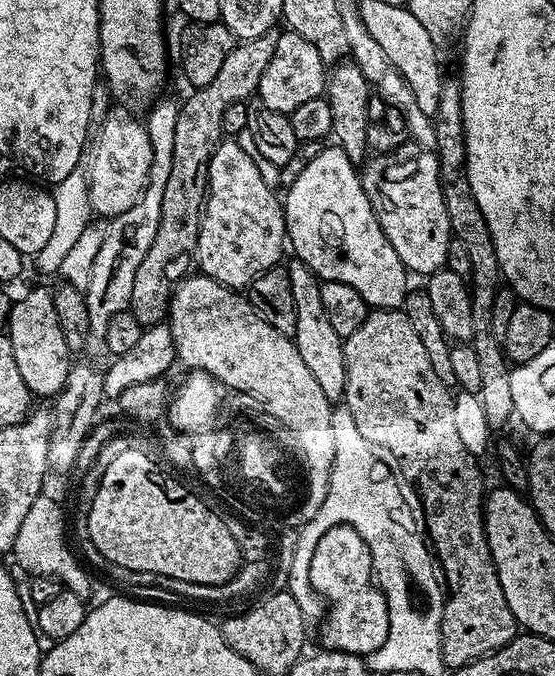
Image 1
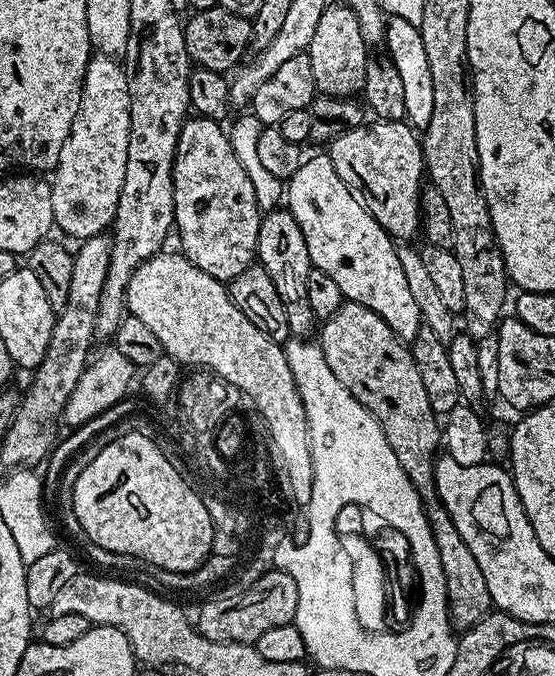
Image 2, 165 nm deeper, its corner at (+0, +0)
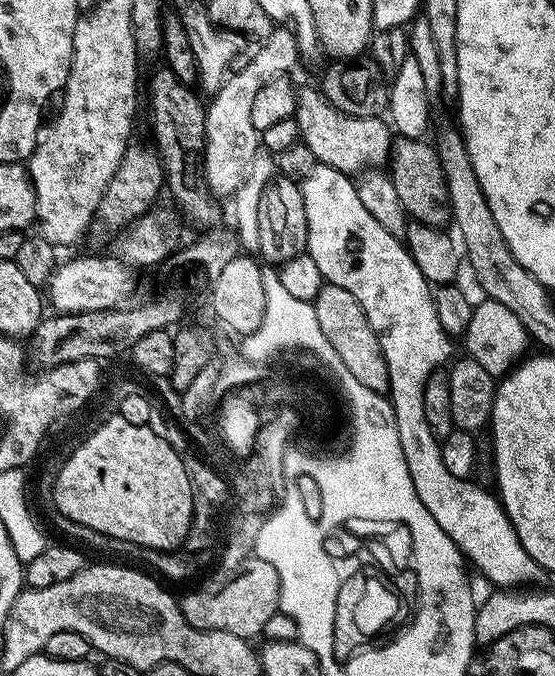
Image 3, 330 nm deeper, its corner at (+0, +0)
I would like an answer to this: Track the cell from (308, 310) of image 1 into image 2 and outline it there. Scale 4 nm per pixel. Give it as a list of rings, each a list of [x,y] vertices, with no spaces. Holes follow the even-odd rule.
[[[281,206],[275,212],[263,213],[256,254],[266,274],[274,278],[278,298],[282,298],[282,310],[286,310],[289,333],[296,338],[311,337],[318,324],[314,310],[310,310],[310,298],[306,295],[306,278],[310,278],[313,270],[312,259],[310,250],[306,250],[306,238],[302,238],[302,230],[287,207]]]

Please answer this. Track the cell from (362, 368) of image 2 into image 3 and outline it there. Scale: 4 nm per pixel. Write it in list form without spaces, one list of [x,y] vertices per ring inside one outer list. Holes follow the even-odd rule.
[[[325,283],[314,301],[318,314],[318,326],[322,326],[322,334],[330,341],[330,346],[342,358],[342,363],[349,368],[350,374],[362,382],[362,386],[370,386],[370,390],[387,393],[390,383],[386,358],[382,354],[380,337],[370,326],[358,298],[350,294],[350,290],[342,290],[342,286]]]

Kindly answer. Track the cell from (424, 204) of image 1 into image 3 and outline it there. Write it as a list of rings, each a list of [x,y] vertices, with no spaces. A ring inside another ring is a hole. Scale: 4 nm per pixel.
[[[315,87],[312,88],[303,88],[299,89],[298,95],[296,97],[296,114],[295,119],[297,122],[298,130],[300,131],[299,139],[306,146],[310,146],[310,154],[314,154],[314,158],[321,164],[325,164],[326,166],[330,166],[334,170],[338,170],[339,172],[346,172],[349,174],[359,174],[369,168],[380,168],[381,166],[387,165],[389,163],[389,152],[392,149],[392,141],[394,139],[393,133],[390,131],[388,133],[388,128],[383,124],[384,120],[379,116],[372,117],[352,117],[352,116],[344,116],[343,113],[339,112],[334,106],[331,105],[331,102],[324,97],[323,93],[320,90],[317,90]]]

